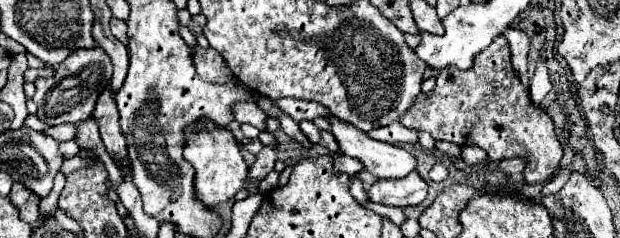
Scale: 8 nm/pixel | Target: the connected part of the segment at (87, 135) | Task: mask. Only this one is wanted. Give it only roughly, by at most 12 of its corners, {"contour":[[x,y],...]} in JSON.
{"contour":[[92,119],[78,123],[76,143],[106,165],[112,185],[124,181]]}

